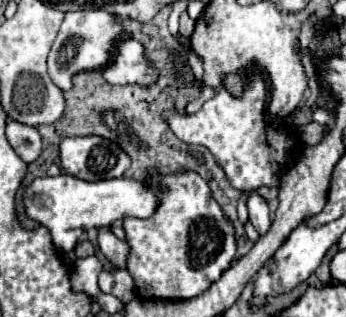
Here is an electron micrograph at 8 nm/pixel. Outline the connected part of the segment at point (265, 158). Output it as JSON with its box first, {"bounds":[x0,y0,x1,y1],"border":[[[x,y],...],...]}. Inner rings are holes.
{"bounds":[162,70,298,190],"border":[[[250,70],[240,96],[232,96],[226,88],[220,88],[218,94],[206,101],[196,113],[180,114],[178,110],[164,110],[162,118],[182,142],[206,146],[236,190],[258,190],[260,186],[278,188],[280,174],[292,162],[290,152],[298,140],[288,132],[270,128],[266,122],[266,104],[266,78],[258,70]]]}

